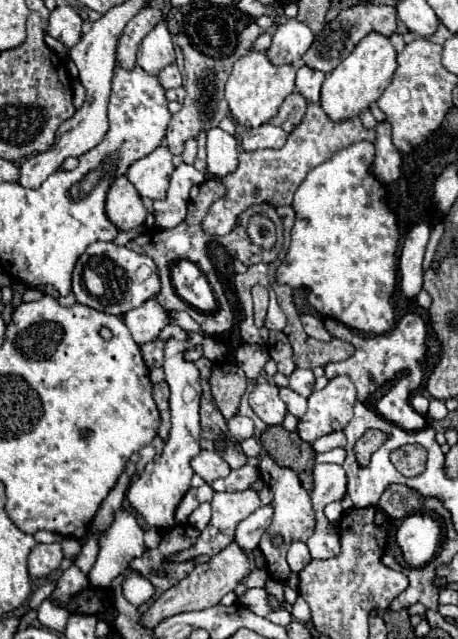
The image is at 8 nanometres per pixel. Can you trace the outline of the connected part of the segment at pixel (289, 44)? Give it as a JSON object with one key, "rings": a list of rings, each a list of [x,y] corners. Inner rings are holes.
{"rings":[[[288,19],[280,25],[272,37],[272,45],[268,49],[268,57],[274,65],[296,65],[306,49],[312,45],[314,35],[308,31],[308,25]]]}

